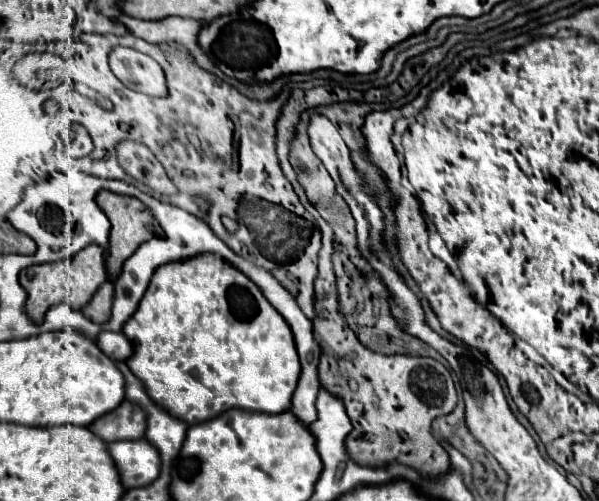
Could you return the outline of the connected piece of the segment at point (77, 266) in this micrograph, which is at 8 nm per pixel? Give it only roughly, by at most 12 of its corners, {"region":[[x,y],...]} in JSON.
{"region":[[103,247],[31,265],[19,279],[27,315],[85,307],[107,281]]}

